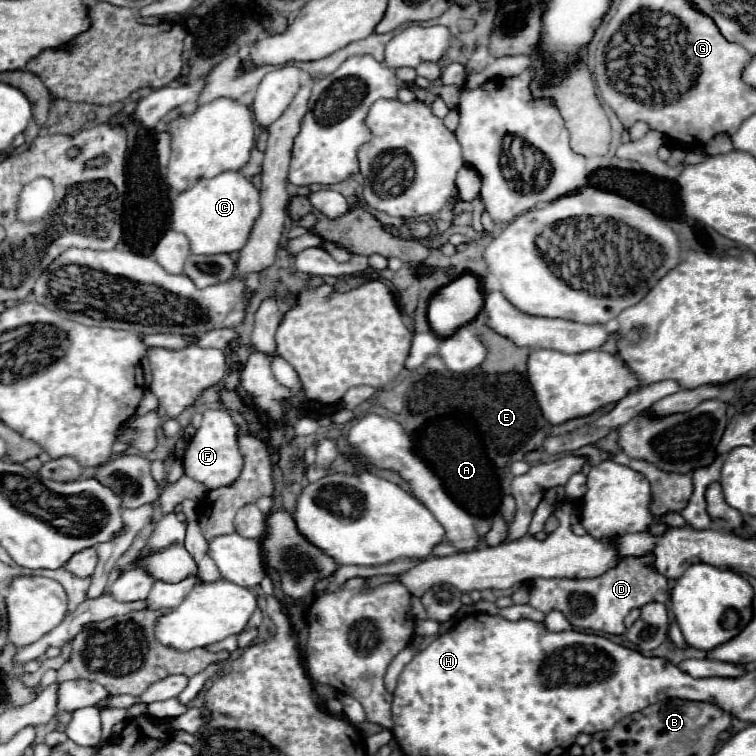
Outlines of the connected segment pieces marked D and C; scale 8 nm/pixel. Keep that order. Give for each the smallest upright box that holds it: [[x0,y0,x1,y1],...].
[[530,555,668,635],[172,171,260,255]]

